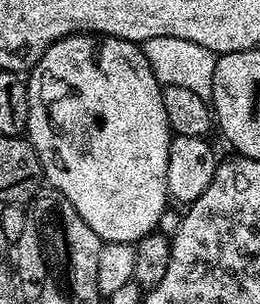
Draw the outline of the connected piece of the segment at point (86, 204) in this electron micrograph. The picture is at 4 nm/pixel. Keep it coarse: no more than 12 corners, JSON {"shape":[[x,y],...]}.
{"shape":[[60,39],[26,138],[104,243],[170,203],[173,132],[143,46]]}

